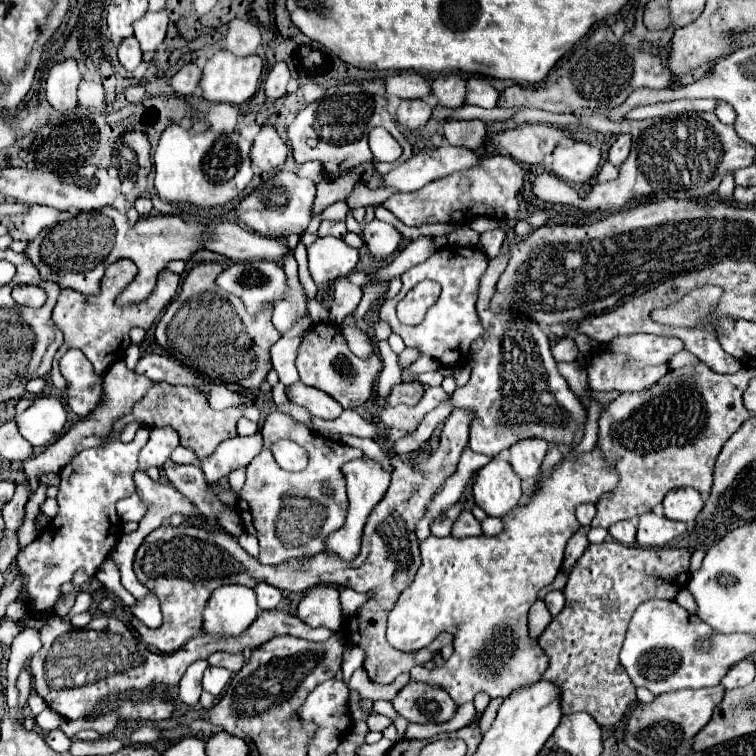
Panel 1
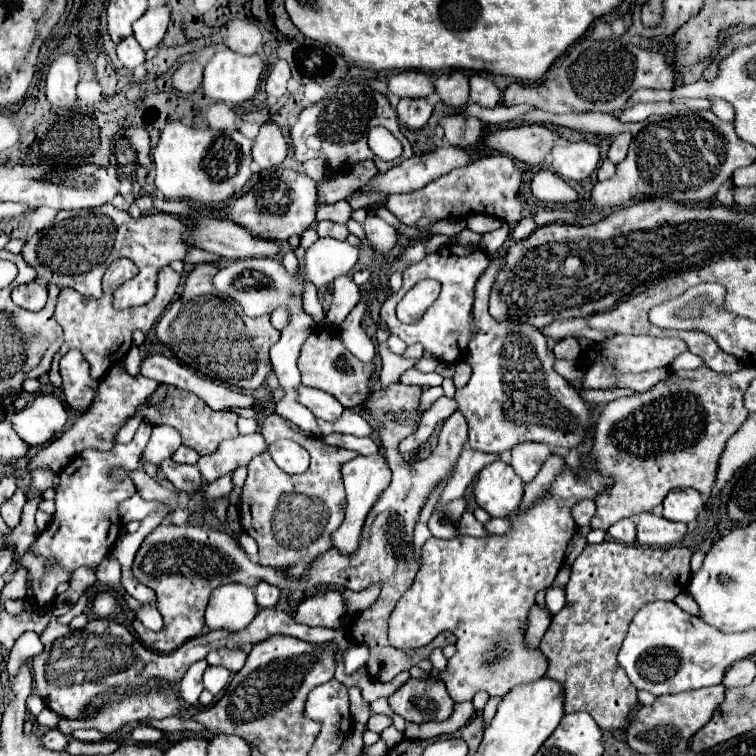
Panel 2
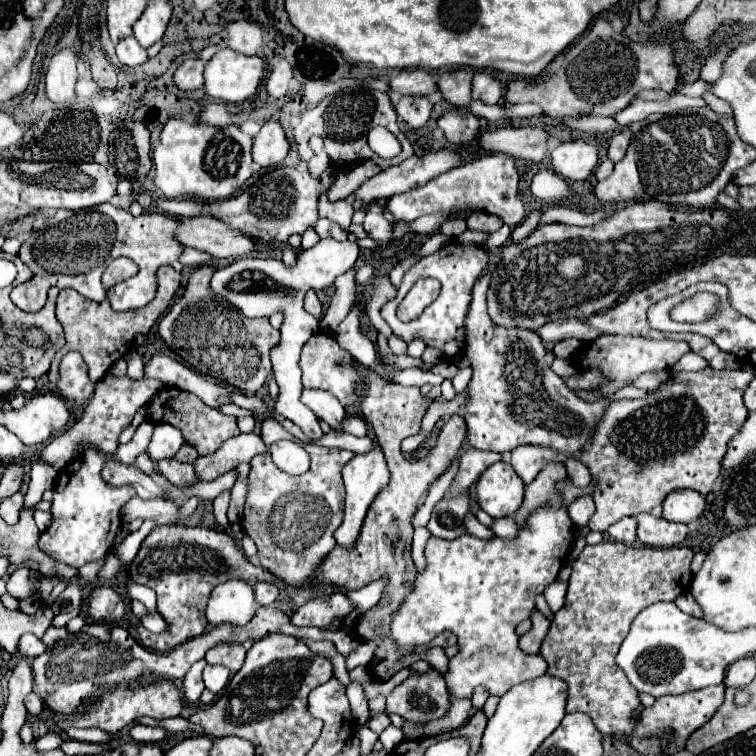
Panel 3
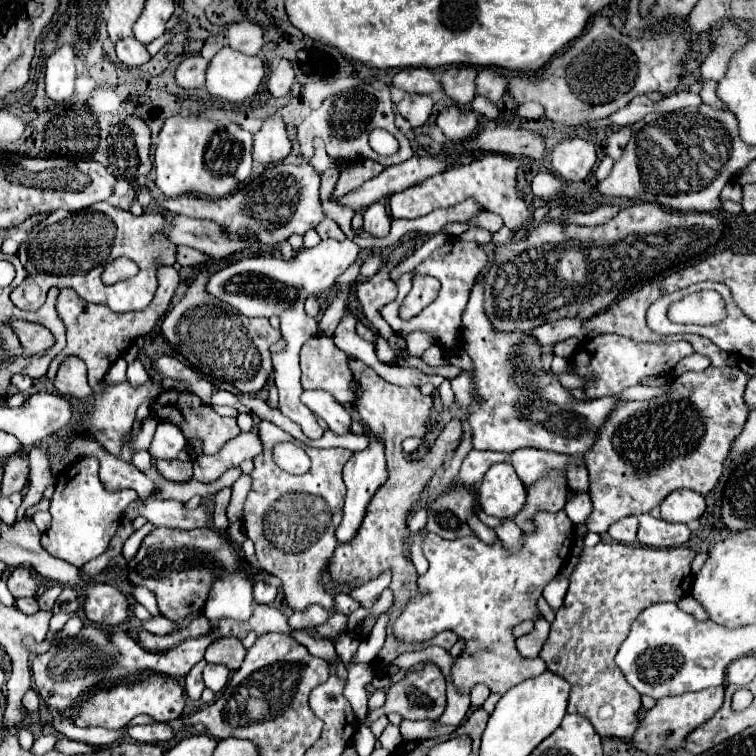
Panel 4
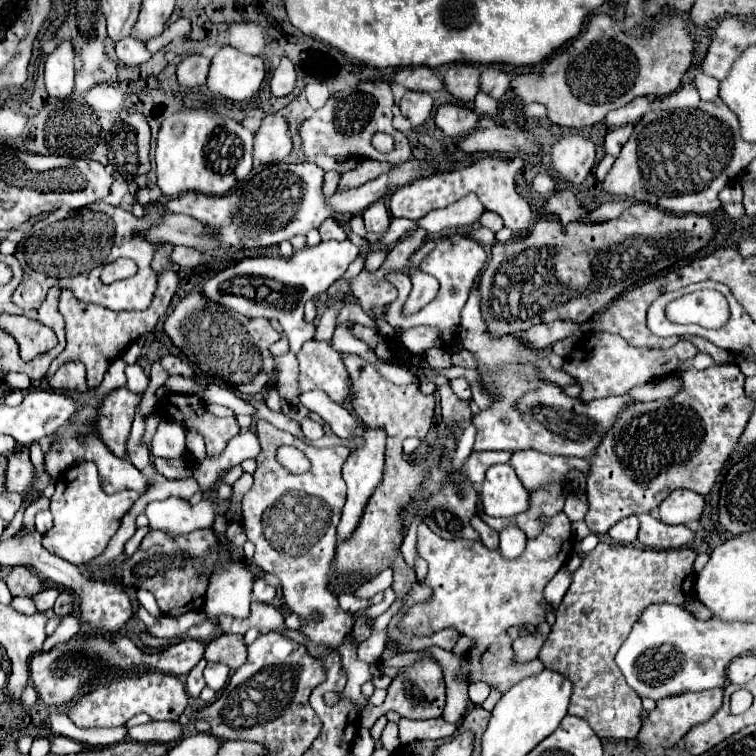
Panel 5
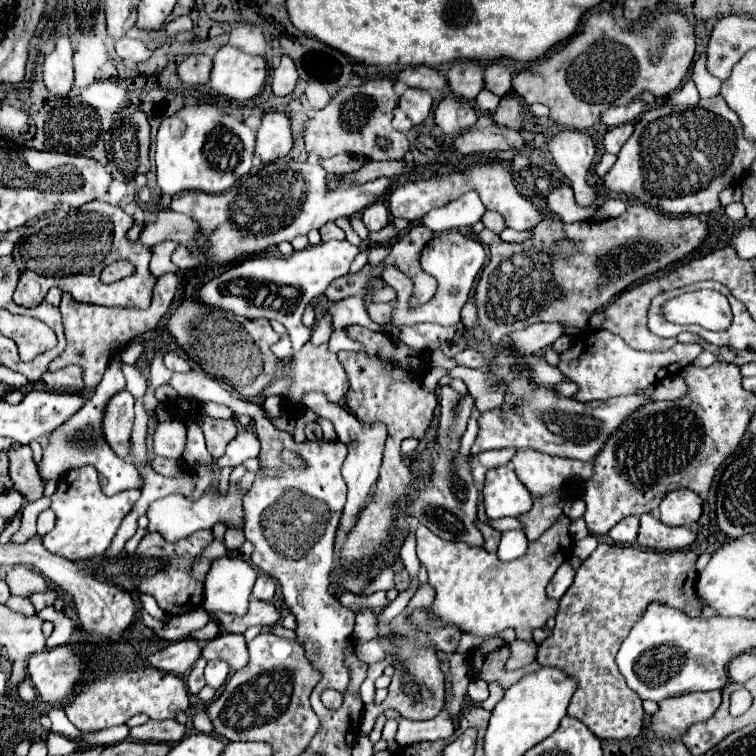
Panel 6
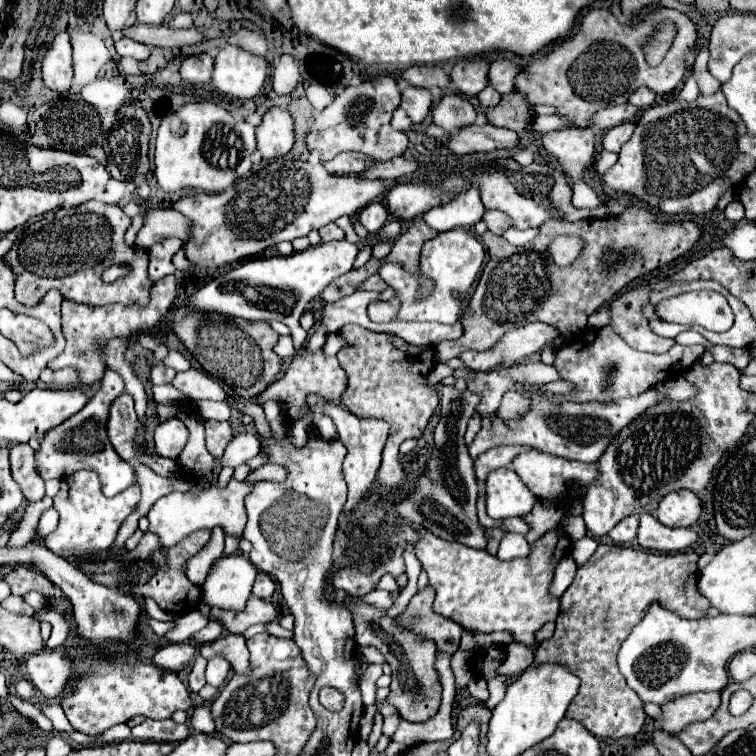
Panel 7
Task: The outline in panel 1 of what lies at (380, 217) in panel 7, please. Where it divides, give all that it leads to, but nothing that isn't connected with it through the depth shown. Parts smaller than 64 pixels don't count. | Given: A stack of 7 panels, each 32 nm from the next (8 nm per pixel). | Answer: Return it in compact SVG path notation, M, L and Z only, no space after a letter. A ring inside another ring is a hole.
M372 220L368 224L364 224L364 242L370 250L370 254L374 258L388 258L400 244L402 234L388 222L380 222L380 220Z

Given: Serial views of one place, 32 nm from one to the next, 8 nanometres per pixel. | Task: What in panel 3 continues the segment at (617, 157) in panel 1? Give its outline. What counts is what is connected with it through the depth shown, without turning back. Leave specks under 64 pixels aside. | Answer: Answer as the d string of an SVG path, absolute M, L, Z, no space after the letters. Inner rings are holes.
M622 130L622 132L614 134L614 136L610 138L610 146L608 146L608 158L610 158L612 162L622 160L622 158L624 158L624 154L626 154L628 144L630 144L630 132L628 132L628 130Z

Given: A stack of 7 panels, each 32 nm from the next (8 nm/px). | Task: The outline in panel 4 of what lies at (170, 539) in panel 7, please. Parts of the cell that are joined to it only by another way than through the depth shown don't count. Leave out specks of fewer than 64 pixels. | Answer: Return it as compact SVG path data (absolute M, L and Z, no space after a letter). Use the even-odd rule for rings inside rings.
M150 498L150 500L144 500L144 502L134 500L132 504L128 504L124 518L136 518L136 516L148 518L156 528L168 526L168 528L192 530L192 528L198 528L198 526L206 526L210 514L208 514L208 508L204 504L200 504L194 510L186 510L182 502Z

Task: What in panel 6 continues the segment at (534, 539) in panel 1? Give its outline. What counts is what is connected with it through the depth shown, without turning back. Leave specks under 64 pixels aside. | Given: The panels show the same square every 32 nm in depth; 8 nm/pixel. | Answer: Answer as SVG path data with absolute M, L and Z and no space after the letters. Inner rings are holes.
M562 514L554 524L534 542L528 542L528 550L522 558L502 562L496 554L486 552L482 546L470 546L466 542L448 542L432 534L424 524L418 524L418 558L428 568L428 584L434 588L436 596L430 608L416 608L408 622L412 626L426 626L430 616L436 616L436 626L454 624L460 632L480 636L480 646L470 654L470 670L476 680L498 682L504 690L516 684L522 676L540 670L540 666L524 666L520 670L504 670L510 658L508 642L498 634L506 628L516 628L518 638L530 638L534 628L546 624L550 616L556 614L558 604L548 600L546 584L552 580L558 566L568 560L572 552L572 540L568 532L570 520Z

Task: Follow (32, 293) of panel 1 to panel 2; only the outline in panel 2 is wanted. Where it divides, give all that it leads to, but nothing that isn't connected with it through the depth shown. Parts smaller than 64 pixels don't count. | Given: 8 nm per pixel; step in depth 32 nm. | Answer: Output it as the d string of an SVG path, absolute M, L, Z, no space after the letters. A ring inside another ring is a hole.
M104 204L94 210L84 210L78 216L62 220L46 234L36 234L26 242L22 256L36 268L38 278L28 286L14 288L14 302L22 308L38 310L46 304L46 284L56 284L58 288L74 288L84 296L102 296L102 274L106 264L112 264L116 258L130 258L134 264L140 264L140 274L120 286L114 294L116 308L130 308L146 304L156 292L156 274L162 266L168 266L174 260L184 260L192 244L184 240L184 234L190 234L192 228L184 224L178 216L170 214L144 214L138 220L130 218L128 212Z

